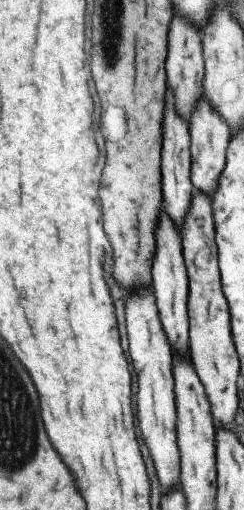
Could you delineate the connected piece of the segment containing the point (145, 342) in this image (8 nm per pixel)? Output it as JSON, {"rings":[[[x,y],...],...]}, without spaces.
{"rings":[[[152,284],[148,288],[136,288],[136,292],[126,298],[124,310],[126,310],[124,316],[126,316],[126,334],[128,334],[128,356],[138,376],[136,424],[142,442],[148,448],[148,454],[152,458],[156,478],[160,482],[160,490],[164,493],[179,484],[179,458],[175,438],[176,413],[170,346],[158,320]]]}

